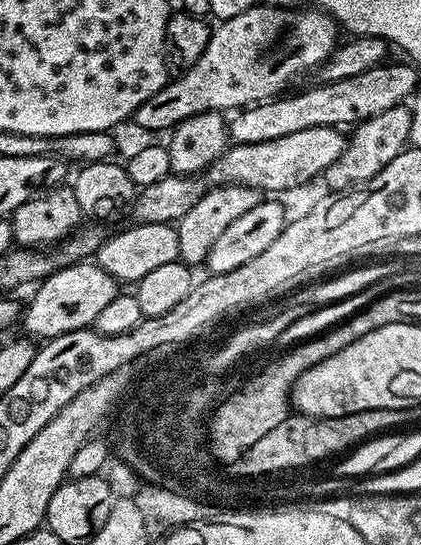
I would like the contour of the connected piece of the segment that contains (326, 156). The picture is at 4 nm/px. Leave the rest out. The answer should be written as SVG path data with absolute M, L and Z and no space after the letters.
M313 127L300 129L300 133L288 133L288 137L276 137L274 141L259 143L234 143L217 155L204 174L165 175L163 179L141 188L132 200L132 211L138 223L177 224L200 201L202 196L215 187L233 185L249 187L255 192L278 193L302 187L309 179L317 180L336 157L340 157L344 142L343 132L337 127Z

